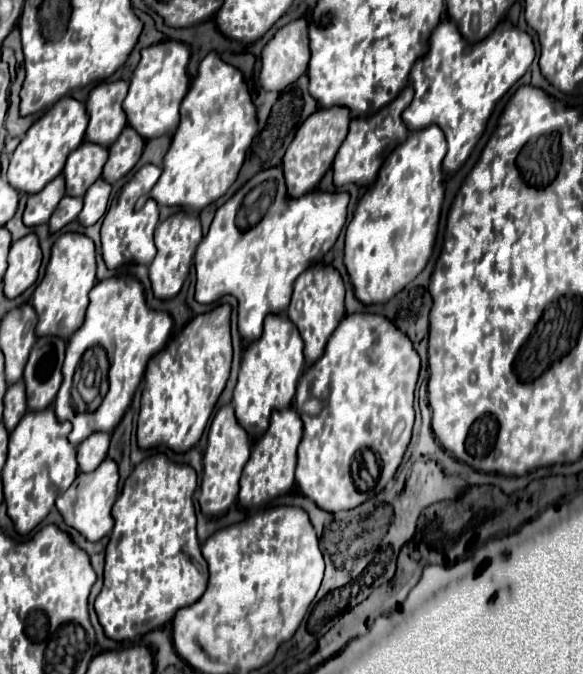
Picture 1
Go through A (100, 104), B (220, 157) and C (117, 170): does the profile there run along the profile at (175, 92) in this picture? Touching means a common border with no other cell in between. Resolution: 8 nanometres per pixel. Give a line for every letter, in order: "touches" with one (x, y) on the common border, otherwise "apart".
A: touches (122, 104)
B: touches (179, 108)
C: touches (136, 132)

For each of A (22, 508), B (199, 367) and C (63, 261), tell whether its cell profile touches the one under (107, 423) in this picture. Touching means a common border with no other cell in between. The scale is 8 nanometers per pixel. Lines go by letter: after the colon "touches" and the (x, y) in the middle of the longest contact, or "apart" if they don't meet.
A: touches (64, 421)
B: touches (154, 355)
C: touches (85, 311)

